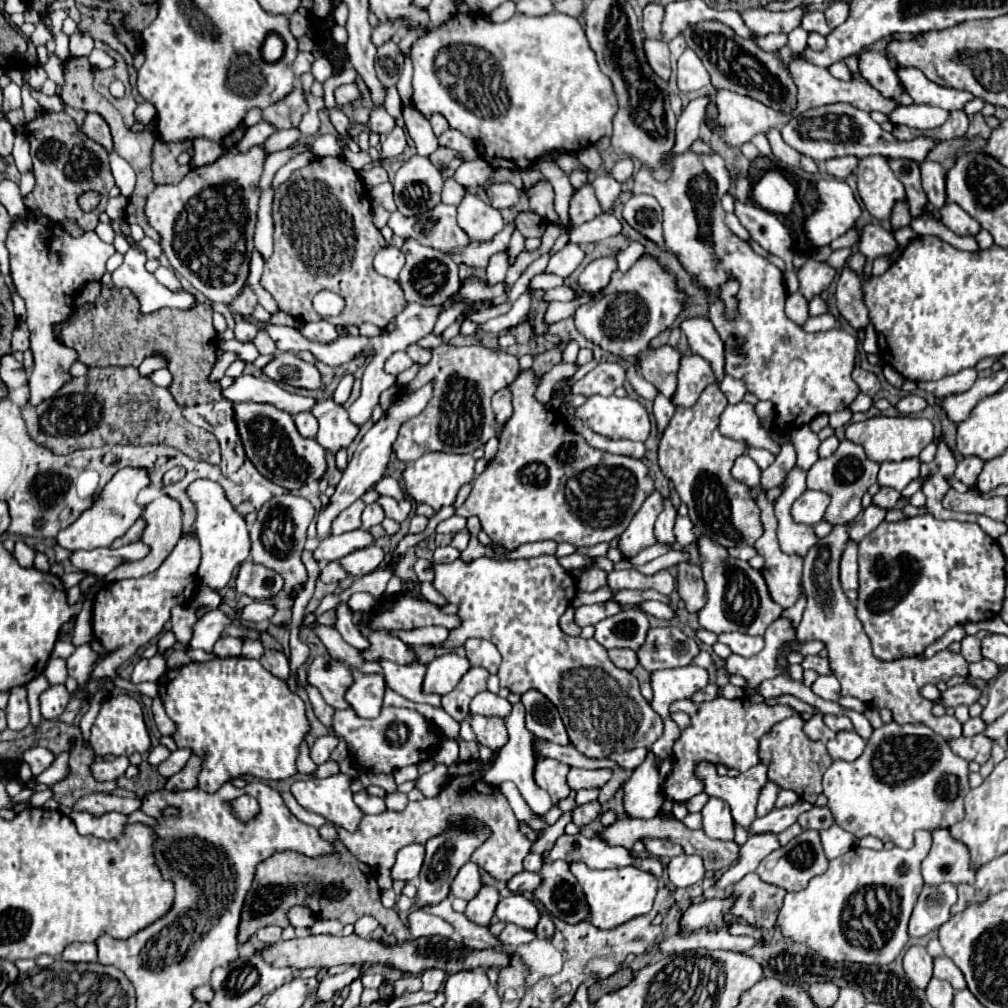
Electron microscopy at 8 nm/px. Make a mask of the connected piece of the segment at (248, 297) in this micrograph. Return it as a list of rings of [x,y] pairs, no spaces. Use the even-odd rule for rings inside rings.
[[[246,284],[240,294],[228,304],[228,310],[234,314],[234,316],[248,316],[254,312],[254,306],[258,304],[258,298],[254,294],[254,290]]]

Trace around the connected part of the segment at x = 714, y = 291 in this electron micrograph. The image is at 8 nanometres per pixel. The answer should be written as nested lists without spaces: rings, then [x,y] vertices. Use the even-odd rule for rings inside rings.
[[[686,150],[674,158],[674,172],[670,182],[658,182],[650,176],[650,172],[642,166],[640,172],[634,176],[632,194],[652,194],[662,210],[664,210],[664,240],[666,248],[678,258],[682,268],[694,278],[694,286],[704,290],[710,302],[708,320],[714,324],[720,340],[724,342],[724,370],[736,380],[742,380],[750,394],[758,396],[760,400],[770,400],[776,406],[776,420],[774,426],[778,430],[794,430],[802,424],[808,424],[818,414],[832,414],[846,410],[852,400],[860,394],[858,384],[852,380],[854,370],[854,356],[856,356],[856,338],[842,328],[834,328],[828,332],[806,332],[802,326],[794,324],[784,314],[786,302],[786,286],[782,272],[768,262],[766,258],[758,256],[742,238],[738,238],[730,228],[724,224],[724,208],[722,196],[728,194],[734,186],[734,176],[728,170],[724,158],[718,152],[696,154],[694,150]],[[734,278],[740,284],[736,294],[738,310],[734,316],[726,314],[726,304],[720,298],[720,286]]]

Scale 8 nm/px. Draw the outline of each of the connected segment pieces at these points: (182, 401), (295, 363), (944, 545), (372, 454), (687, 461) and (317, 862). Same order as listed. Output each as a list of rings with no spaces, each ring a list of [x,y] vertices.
[[[102,286],[96,302],[84,304],[72,314],[66,322],[62,322],[62,328],[56,326],[58,338],[74,348],[80,354],[80,362],[88,366],[140,366],[140,362],[152,354],[162,354],[168,360],[168,370],[172,374],[172,396],[180,408],[196,406],[214,402],[220,396],[220,384],[210,382],[208,376],[216,362],[216,330],[212,326],[212,306],[210,304],[196,304],[192,310],[178,310],[178,308],[162,308],[154,314],[142,316],[138,314],[138,298],[128,288],[106,288]]]
[[[280,352],[278,358],[274,358],[270,364],[266,364],[262,370],[268,378],[296,386],[296,388],[318,390],[322,386],[318,368],[314,364],[302,362],[298,356],[294,356],[290,352]]]
[[[932,514],[906,518],[902,522],[882,522],[860,540],[858,548],[858,602],[856,614],[872,640],[874,656],[880,660],[898,660],[914,656],[924,660],[924,648],[942,638],[952,626],[968,620],[988,620],[998,616],[1004,604],[1004,554],[996,540],[982,532],[974,522],[936,520]]]
[[[430,384],[422,386],[422,388],[416,390],[414,394],[402,396],[400,400],[392,402],[392,406],[388,408],[386,416],[382,416],[382,420],[380,420],[378,424],[374,424],[374,426],[364,434],[364,438],[360,440],[360,444],[358,444],[358,448],[356,448],[356,452],[354,452],[354,456],[352,456],[352,460],[350,460],[350,464],[348,464],[348,468],[346,468],[346,472],[342,474],[340,484],[336,486],[336,492],[330,496],[330,502],[328,502],[328,504],[320,510],[320,514],[318,514],[318,540],[328,538],[334,518],[336,518],[342,510],[346,510],[354,500],[358,500],[366,490],[370,490],[370,488],[382,478],[382,474],[384,474],[384,470],[386,470],[386,464],[388,464],[388,460],[390,460],[390,454],[392,454],[392,444],[394,444],[394,440],[396,440],[396,436],[398,436],[398,428],[402,426],[402,422],[406,422],[406,420],[410,420],[412,416],[420,414],[420,412],[426,408],[426,404],[430,402],[430,398],[432,398],[432,386],[430,386]]]
[[[718,384],[706,386],[706,390],[700,394],[698,402],[692,408],[676,408],[670,424],[666,426],[660,444],[658,444],[658,464],[666,478],[670,478],[676,486],[676,492],[682,500],[682,504],[688,506],[688,518],[702,536],[714,540],[720,546],[752,546],[762,536],[762,524],[760,524],[760,510],[756,502],[750,498],[750,488],[738,480],[732,478],[730,468],[734,466],[734,460],[742,456],[748,448],[744,440],[732,440],[720,434],[718,420],[724,408],[728,406],[726,396],[718,388]]]
[[[336,838],[334,848],[338,854],[334,858],[310,858],[294,850],[278,852],[268,860],[258,864],[254,886],[246,896],[242,908],[242,922],[238,930],[238,940],[246,942],[258,928],[264,926],[288,926],[288,910],[294,906],[306,906],[320,920],[338,920],[342,924],[354,924],[364,914],[374,916],[386,930],[386,934],[396,936],[400,944],[410,942],[412,934],[408,926],[402,924],[394,910],[388,910],[380,902],[380,888],[370,866],[358,862],[350,850]]]

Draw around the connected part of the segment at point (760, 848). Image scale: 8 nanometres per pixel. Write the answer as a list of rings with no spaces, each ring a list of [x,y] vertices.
[[[764,832],[764,834],[752,834],[748,838],[748,842],[740,848],[740,860],[728,868],[720,880],[716,880],[716,888],[728,888],[736,882],[740,882],[748,872],[754,872],[758,862],[762,858],[766,858],[770,852],[778,850],[780,842],[776,838],[776,834],[772,832]]]

